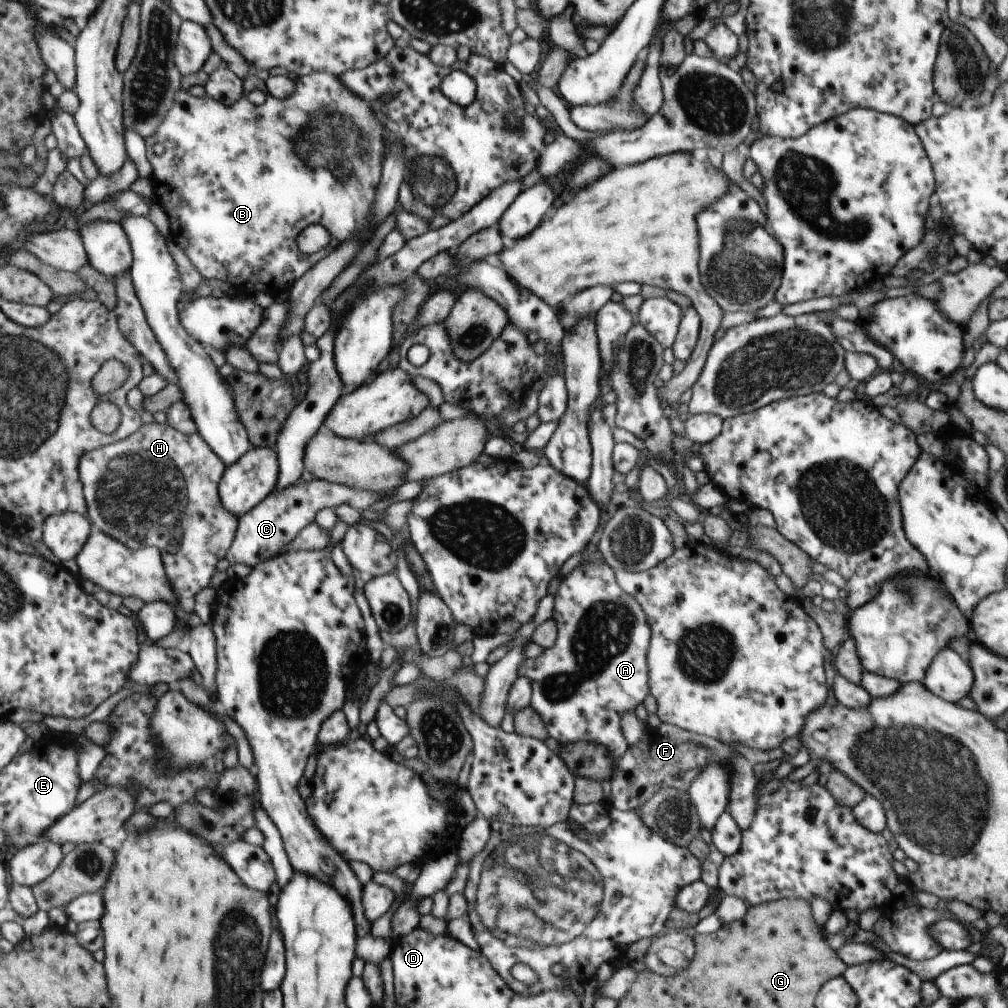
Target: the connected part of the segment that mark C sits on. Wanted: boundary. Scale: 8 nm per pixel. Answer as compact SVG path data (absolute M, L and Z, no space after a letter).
M317 477L310 481L292 484L288 489L276 489L251 513L241 516L240 526L226 560L233 565L246 564L250 567L264 563L281 553L297 538L307 526L316 522L316 516L323 509L336 509L342 504L353 505L355 510L368 509L373 502L390 493L374 493L351 488L347 485L332 483Z

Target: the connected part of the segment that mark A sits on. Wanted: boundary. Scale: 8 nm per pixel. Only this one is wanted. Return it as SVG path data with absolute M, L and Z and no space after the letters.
M583 561L574 567L558 584L557 592L553 595L551 619L553 619L556 628L556 637L553 641L553 646L542 649L541 654L535 658L523 659L520 662L520 666L517 667L516 676L525 677L531 683L530 707L542 720L544 727L546 728L547 736L556 740L560 746L565 745L566 743L574 743L575 741L583 740L586 743L597 743L598 745L605 747L610 754L614 756L612 764L615 766L613 766L613 770L611 770L612 775L613 772L615 772L616 764L620 759L620 756L628 749L620 729L620 716L623 712L633 711L639 702L643 702L643 698L645 698L647 692L649 692L649 690L647 690L648 665L646 662L647 644L649 644L649 626L647 626L644 612L641 610L639 604L633 600L633 597L628 595L619 585L619 581L615 577L612 567L604 561L599 561L598 563L593 563L589 566L587 561Z

